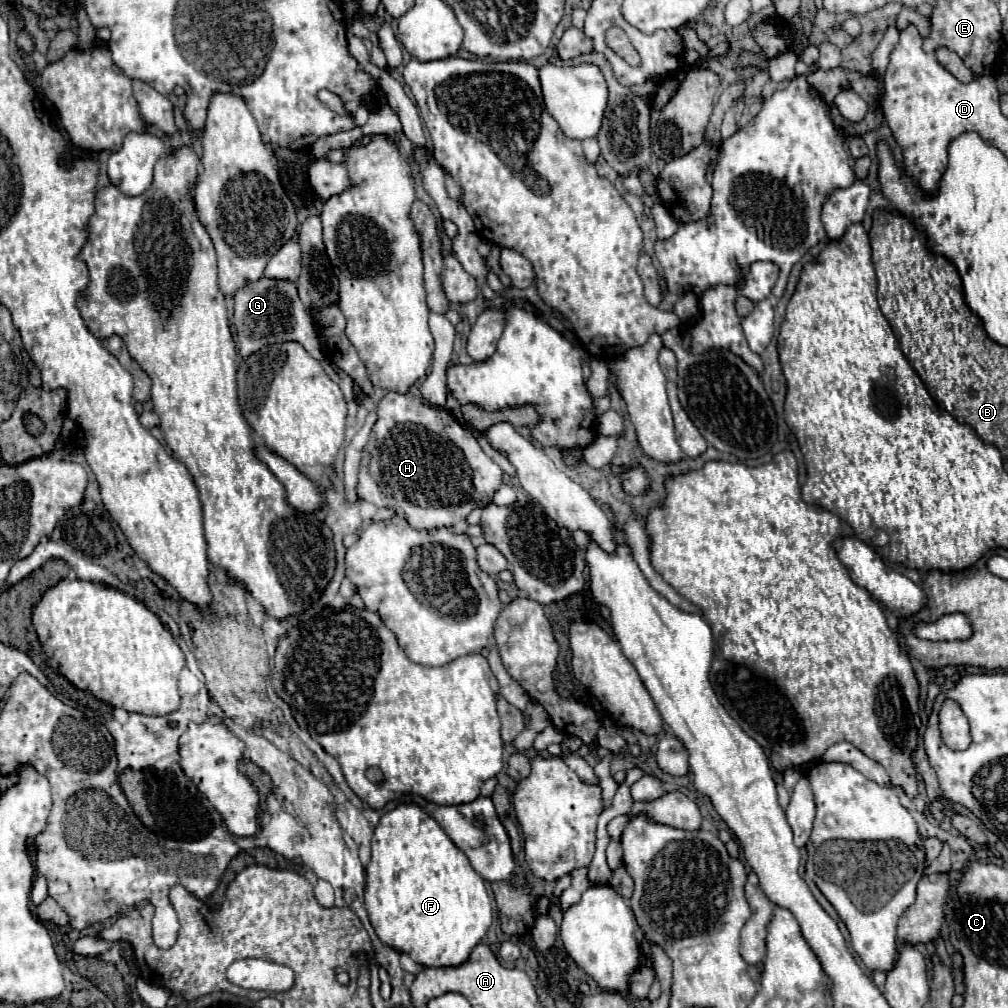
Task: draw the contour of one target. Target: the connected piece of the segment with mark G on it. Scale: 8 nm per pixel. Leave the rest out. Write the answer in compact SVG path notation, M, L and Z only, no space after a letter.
M261 278L257 282L247 282L241 290L235 292L235 312L233 312L233 326L237 334L237 346L243 358L249 358L251 354L259 352L263 346L277 344L277 342L299 342L305 346L305 350L317 358L323 360L321 342L319 342L319 330L311 318L311 314L305 310L297 296L297 286L289 280L271 280Z

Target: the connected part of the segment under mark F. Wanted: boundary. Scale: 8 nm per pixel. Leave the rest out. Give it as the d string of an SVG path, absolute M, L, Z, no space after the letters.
M415 804L397 806L381 816L375 828L371 860L365 868L365 908L379 940L401 954L409 954L421 966L459 966L491 926L491 900L483 878L443 828Z

